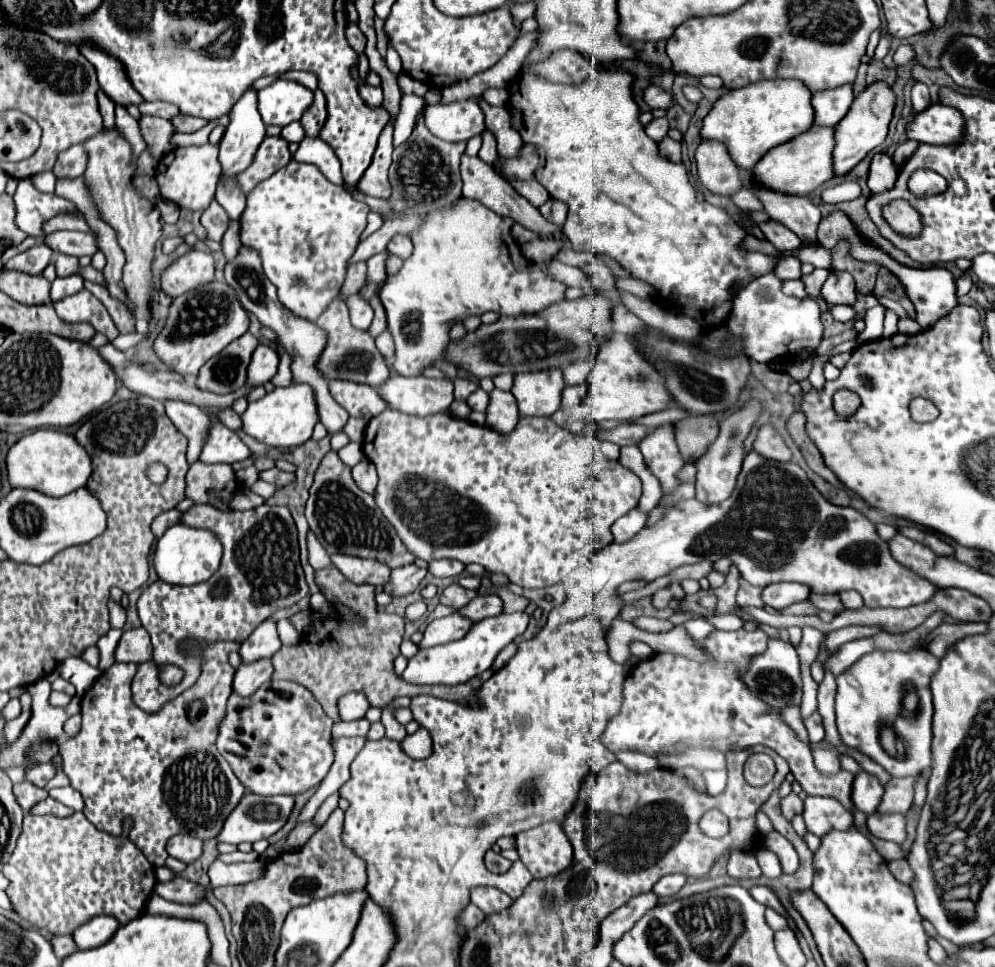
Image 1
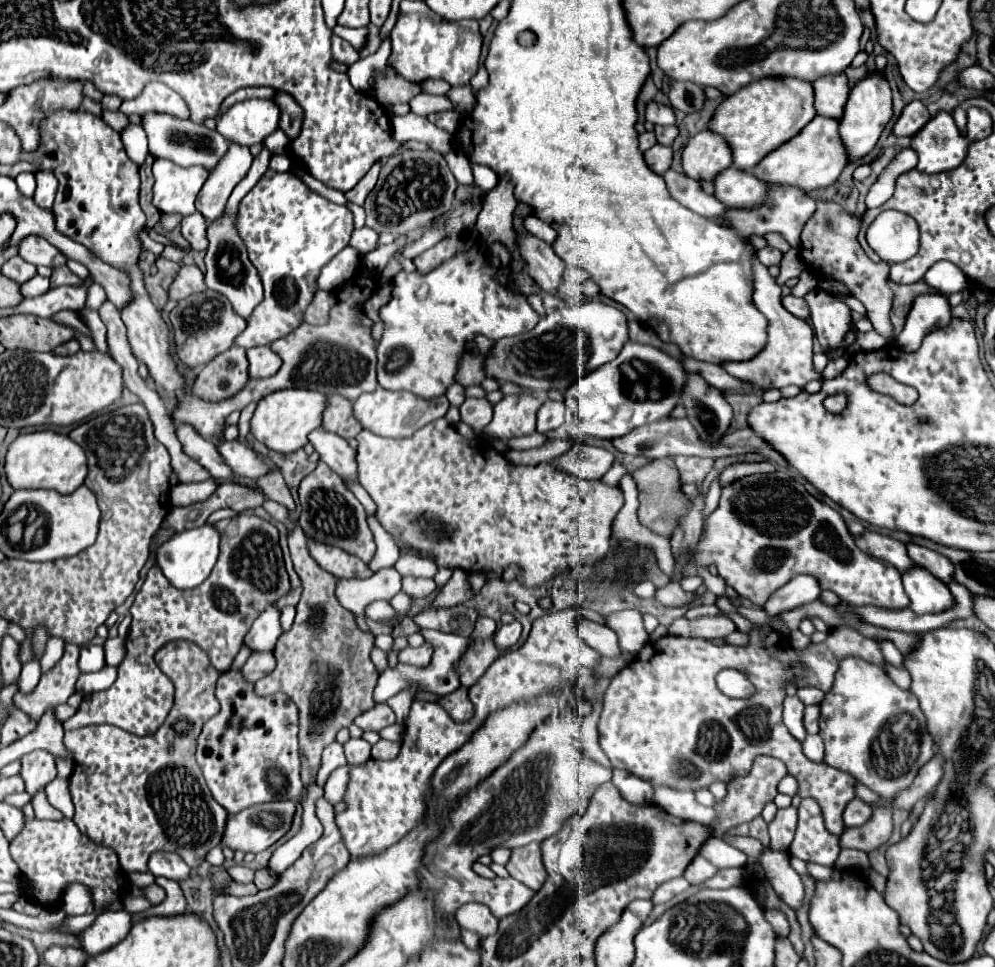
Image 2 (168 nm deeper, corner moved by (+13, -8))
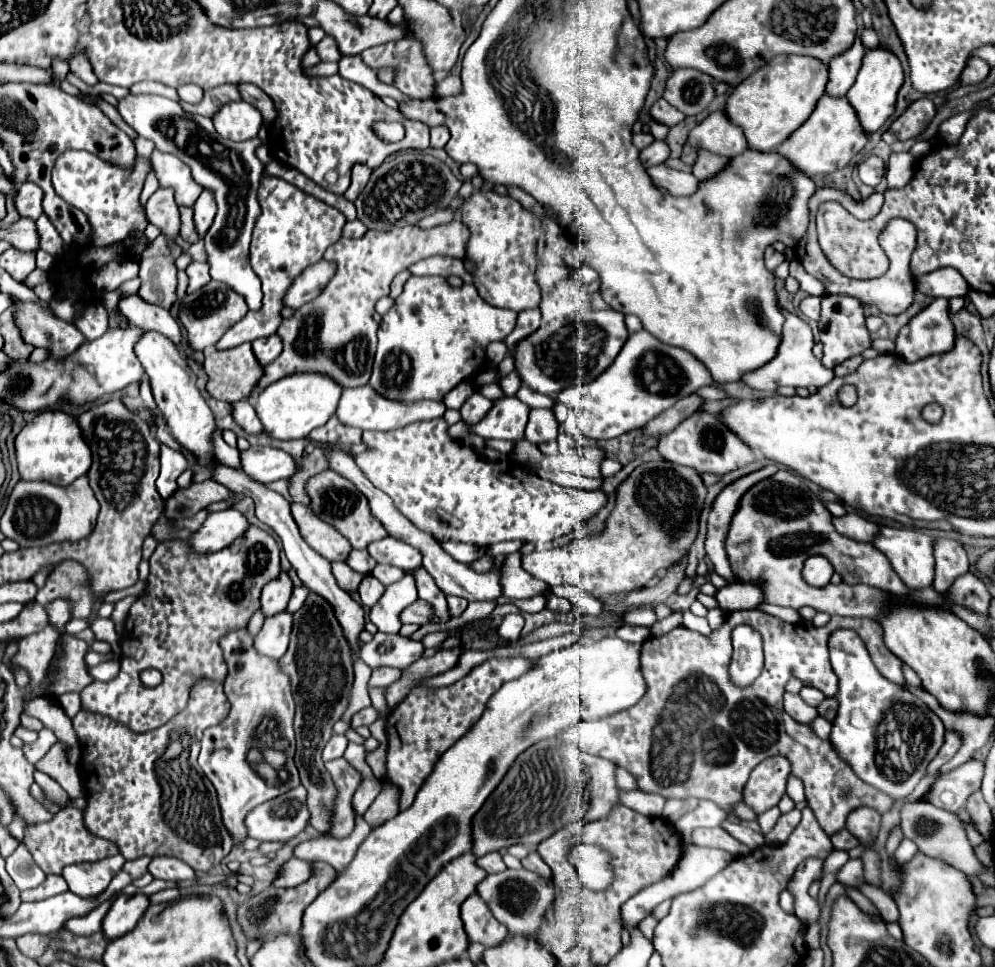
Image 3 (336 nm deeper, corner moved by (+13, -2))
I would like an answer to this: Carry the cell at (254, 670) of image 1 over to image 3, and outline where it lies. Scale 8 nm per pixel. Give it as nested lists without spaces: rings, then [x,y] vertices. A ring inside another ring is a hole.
[[[278,612],[264,620],[262,630],[254,638],[254,646],[260,654],[266,654],[274,660],[282,658],[282,654],[288,648],[288,634],[292,626],[292,614],[290,612]]]

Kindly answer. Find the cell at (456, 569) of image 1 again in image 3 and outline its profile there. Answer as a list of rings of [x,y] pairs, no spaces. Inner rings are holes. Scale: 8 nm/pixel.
[[[390,536],[368,544],[366,550],[376,562],[390,564],[402,570],[412,570],[422,564],[422,554],[418,550],[414,550],[412,546],[406,546],[404,542],[394,542],[394,538]]]

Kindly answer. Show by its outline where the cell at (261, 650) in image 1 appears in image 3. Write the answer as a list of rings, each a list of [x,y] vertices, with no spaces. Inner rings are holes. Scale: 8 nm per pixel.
[[[280,572],[280,576],[272,582],[268,582],[262,588],[262,614],[270,616],[270,614],[278,614],[278,610],[286,610],[286,602],[290,600],[292,594],[292,580],[288,576],[288,572]]]

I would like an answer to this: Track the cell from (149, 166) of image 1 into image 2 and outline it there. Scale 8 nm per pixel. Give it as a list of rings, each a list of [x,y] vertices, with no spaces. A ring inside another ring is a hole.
[[[130,124],[120,136],[126,146],[126,154],[130,158],[134,158],[134,164],[142,166],[146,162],[146,156],[150,154],[148,152],[148,138],[146,138],[142,124]]]

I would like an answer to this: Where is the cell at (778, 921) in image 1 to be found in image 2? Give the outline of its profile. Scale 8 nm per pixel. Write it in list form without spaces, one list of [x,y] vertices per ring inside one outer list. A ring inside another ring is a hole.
[[[766,910],[764,916],[766,916],[766,922],[772,924],[772,928],[774,928],[774,932],[778,936],[788,936],[790,926],[788,926],[788,920],[786,920],[786,916],[782,912],[778,912],[778,910]]]

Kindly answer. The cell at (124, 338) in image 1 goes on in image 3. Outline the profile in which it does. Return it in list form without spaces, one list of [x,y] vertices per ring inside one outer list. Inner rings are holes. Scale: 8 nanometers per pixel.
[[[90,304],[86,308],[86,314],[82,314],[82,318],[78,318],[76,328],[82,330],[82,334],[86,334],[88,340],[96,340],[98,336],[102,336],[108,330],[108,314],[100,304]]]

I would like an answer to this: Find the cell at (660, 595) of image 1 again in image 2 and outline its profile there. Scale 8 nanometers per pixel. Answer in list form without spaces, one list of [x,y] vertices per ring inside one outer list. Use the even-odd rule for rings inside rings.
[[[620,610],[606,618],[606,626],[614,628],[624,652],[640,652],[648,642],[648,632],[644,630],[644,620],[638,610]]]

